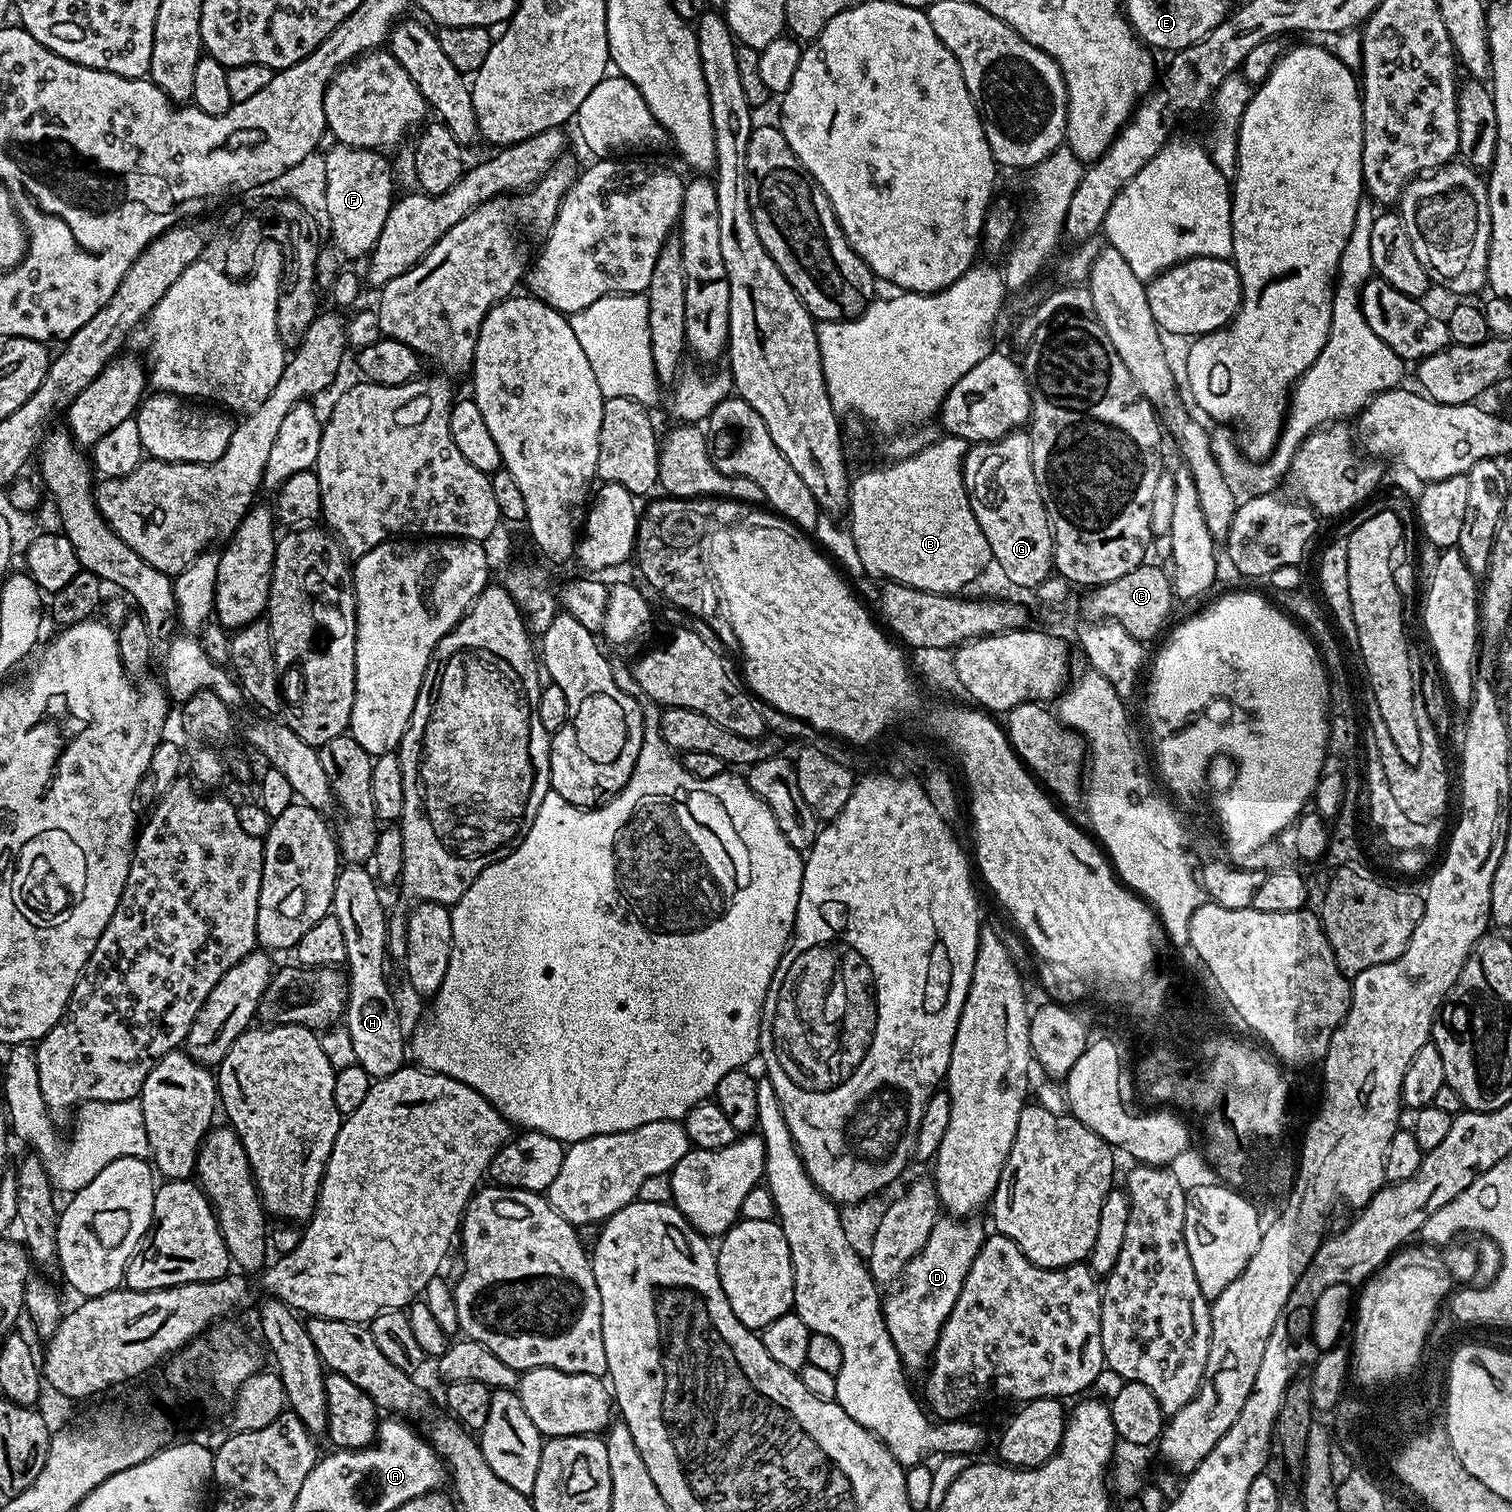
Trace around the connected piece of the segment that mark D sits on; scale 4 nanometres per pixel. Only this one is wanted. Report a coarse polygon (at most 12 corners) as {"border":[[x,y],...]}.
{"border":[[937,1219],[883,1297],[909,1373],[929,1367],[985,1239]]}

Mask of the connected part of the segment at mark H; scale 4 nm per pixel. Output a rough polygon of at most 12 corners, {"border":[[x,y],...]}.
{"border":[[341,867],[331,915],[346,941],[342,1017],[356,1063],[406,1064],[384,977],[389,913],[367,867]]}

